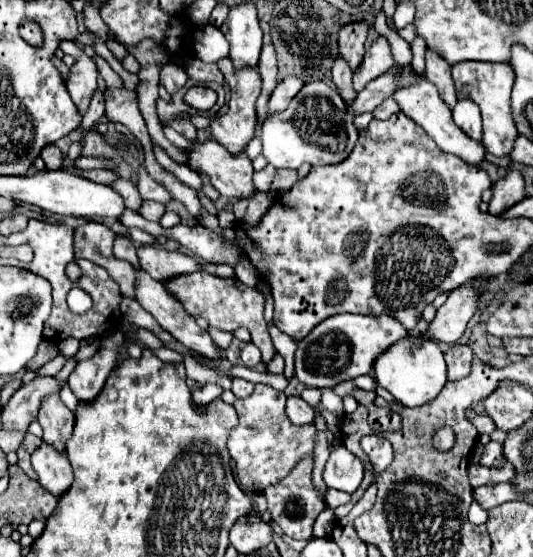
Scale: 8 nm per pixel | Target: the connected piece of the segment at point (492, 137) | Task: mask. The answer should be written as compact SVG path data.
M461 62L453 66L453 82L459 100L473 100L481 108L483 116L483 144L487 152L503 158L511 152L513 140L517 138L517 128L511 118L511 88L513 70L509 64L499 62Z

